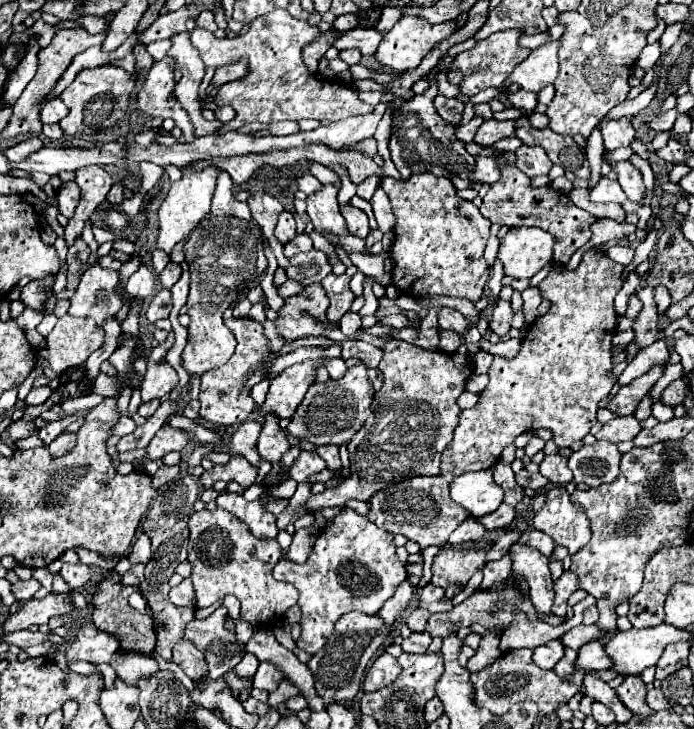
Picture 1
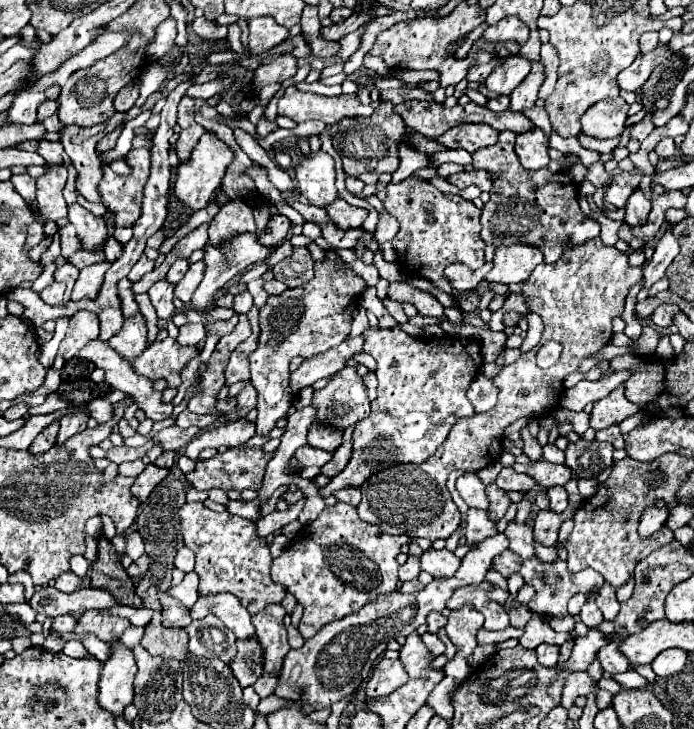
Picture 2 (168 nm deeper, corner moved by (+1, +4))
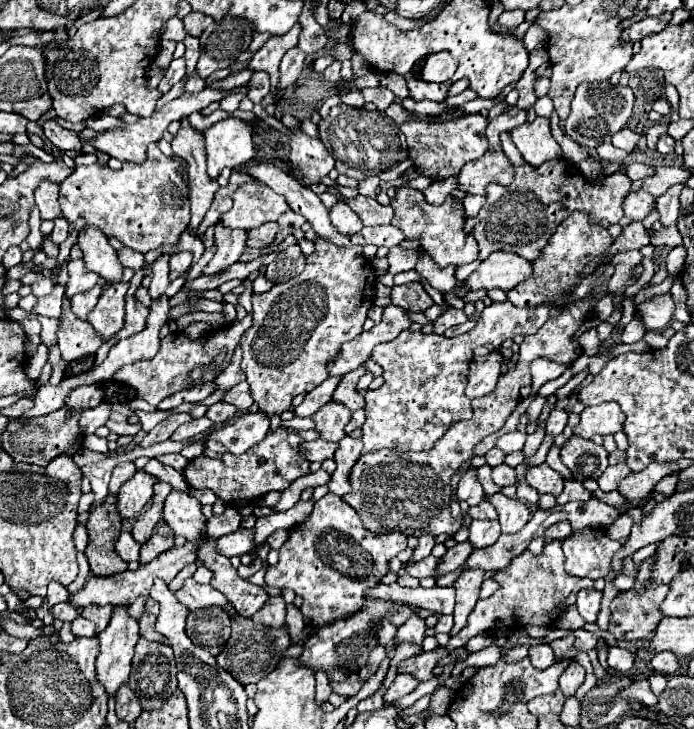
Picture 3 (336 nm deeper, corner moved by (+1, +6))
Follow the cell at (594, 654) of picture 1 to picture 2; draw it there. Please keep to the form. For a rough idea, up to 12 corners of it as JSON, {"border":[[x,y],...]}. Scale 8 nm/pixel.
{"border":[[610,640],[596,660],[608,674],[630,668],[618,642]]}

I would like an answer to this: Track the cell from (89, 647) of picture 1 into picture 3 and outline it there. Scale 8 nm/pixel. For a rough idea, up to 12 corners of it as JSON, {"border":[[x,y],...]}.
{"border":[[86,606],[80,616],[102,632],[110,622],[112,606]]}

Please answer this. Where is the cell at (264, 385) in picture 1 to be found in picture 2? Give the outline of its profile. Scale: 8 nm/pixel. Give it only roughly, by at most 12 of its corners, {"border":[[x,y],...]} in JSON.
{"border":[[250,384],[238,394],[240,408],[256,408],[256,390]]}

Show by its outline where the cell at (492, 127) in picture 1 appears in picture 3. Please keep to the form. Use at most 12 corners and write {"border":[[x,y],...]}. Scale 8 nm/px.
{"border":[[482,114],[426,120],[400,130],[418,174],[436,180],[486,152]]}

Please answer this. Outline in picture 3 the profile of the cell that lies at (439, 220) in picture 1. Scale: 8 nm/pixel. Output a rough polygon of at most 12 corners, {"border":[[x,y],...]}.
{"border":[[396,190],[392,226],[444,266],[478,258],[462,202]]}

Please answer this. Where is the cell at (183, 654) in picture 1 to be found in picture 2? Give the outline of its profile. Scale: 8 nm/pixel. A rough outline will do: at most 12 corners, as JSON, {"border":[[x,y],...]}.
{"border":[[154,612],[142,646],[154,656],[184,660],[188,634],[162,626]]}

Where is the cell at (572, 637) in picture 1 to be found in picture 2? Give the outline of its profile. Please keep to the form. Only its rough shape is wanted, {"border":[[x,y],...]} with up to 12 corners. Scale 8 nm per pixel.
{"border":[[538,614],[524,626],[520,644],[536,648],[538,644],[560,646],[572,640],[570,632],[556,632]]}

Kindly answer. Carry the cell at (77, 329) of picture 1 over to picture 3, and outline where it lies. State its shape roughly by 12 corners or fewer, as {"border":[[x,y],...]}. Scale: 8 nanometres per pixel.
{"border":[[100,280],[90,292],[80,292],[72,302],[72,312],[86,320],[104,290]]}

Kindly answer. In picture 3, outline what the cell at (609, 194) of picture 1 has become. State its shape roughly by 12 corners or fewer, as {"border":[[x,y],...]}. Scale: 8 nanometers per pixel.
{"border":[[630,192],[624,214],[642,222],[656,206],[648,192]]}

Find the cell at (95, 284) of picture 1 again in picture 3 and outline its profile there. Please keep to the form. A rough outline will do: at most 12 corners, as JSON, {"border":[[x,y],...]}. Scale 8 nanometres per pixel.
{"border":[[84,260],[68,262],[66,298],[90,290],[100,278]]}

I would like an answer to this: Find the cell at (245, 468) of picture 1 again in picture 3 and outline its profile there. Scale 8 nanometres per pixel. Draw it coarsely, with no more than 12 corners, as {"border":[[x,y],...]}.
{"border":[[298,432],[270,436],[240,456],[190,460],[190,488],[228,506],[286,490],[310,472]]}

